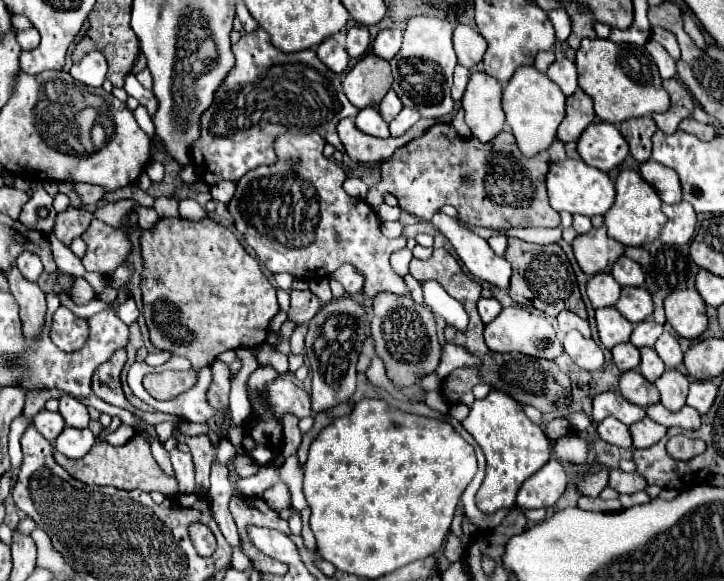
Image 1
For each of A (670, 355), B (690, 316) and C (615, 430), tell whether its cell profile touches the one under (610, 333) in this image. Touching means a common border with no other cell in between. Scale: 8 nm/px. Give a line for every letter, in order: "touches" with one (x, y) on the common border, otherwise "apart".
A: apart
B: apart
C: apart

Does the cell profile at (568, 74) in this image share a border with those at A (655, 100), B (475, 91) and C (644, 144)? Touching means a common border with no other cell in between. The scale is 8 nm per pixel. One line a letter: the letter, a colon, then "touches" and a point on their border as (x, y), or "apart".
A: touches (577, 73)
B: apart
C: apart

